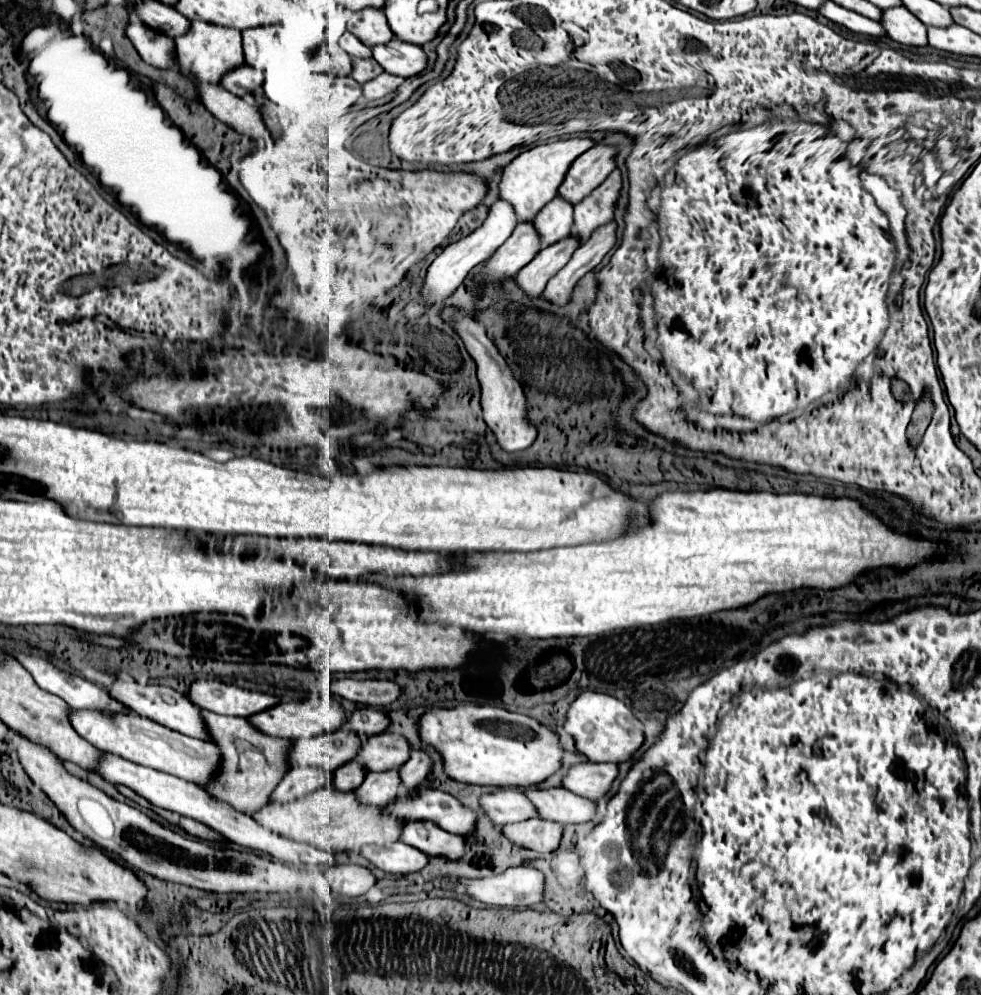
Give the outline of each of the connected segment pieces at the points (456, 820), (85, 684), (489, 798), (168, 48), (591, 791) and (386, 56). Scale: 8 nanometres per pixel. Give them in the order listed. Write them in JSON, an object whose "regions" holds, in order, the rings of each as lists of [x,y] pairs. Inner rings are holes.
{"regions":[[[[424,791],[416,799],[398,797],[388,803],[388,809],[400,817],[410,817],[414,821],[432,819],[442,829],[458,835],[472,835],[476,831],[476,813],[464,807],[456,797],[444,791]]],[[[16,653],[16,659],[30,671],[30,675],[34,677],[34,681],[48,693],[54,693],[58,697],[62,697],[70,707],[74,709],[88,709],[88,711],[100,711],[100,713],[106,713],[106,715],[116,715],[116,713],[128,713],[130,709],[124,707],[120,701],[116,701],[106,689],[78,677],[78,675],[70,675],[66,671],[60,671],[56,669],[54,665],[50,665],[48,657],[46,655],[20,655]]],[[[502,789],[496,793],[482,795],[482,807],[496,825],[520,823],[538,817],[536,807],[518,789]]],[[[138,19],[130,21],[128,39],[136,47],[138,55],[152,67],[158,69],[172,69],[174,67],[174,39],[168,35],[160,35],[160,31],[152,31],[148,25],[140,23]]],[[[580,763],[570,769],[564,779],[564,787],[576,795],[598,801],[604,797],[618,775],[616,763]]],[[[392,39],[386,45],[372,47],[372,55],[386,73],[398,77],[414,77],[422,73],[428,65],[428,57],[422,47],[400,43],[400,39]]]]}

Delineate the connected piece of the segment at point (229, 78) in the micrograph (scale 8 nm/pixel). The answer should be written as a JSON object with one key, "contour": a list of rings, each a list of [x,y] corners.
{"contour":[[[242,65],[236,71],[228,71],[228,75],[224,75],[220,83],[232,95],[244,97],[244,95],[254,93],[254,89],[264,83],[264,75],[258,69],[250,67],[250,65]]]}

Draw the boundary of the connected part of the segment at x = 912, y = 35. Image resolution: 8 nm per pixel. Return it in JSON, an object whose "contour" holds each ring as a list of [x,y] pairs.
{"contour":[[[904,5],[894,7],[892,11],[884,11],[884,17],[880,21],[888,33],[890,39],[896,43],[902,43],[906,47],[926,47],[928,35],[926,25],[916,19]]]}

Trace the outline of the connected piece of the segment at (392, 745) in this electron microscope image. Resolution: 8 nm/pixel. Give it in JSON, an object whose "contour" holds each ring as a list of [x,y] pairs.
{"contour":[[[378,733],[362,743],[356,757],[368,771],[398,769],[410,759],[410,741],[396,733]]]}

